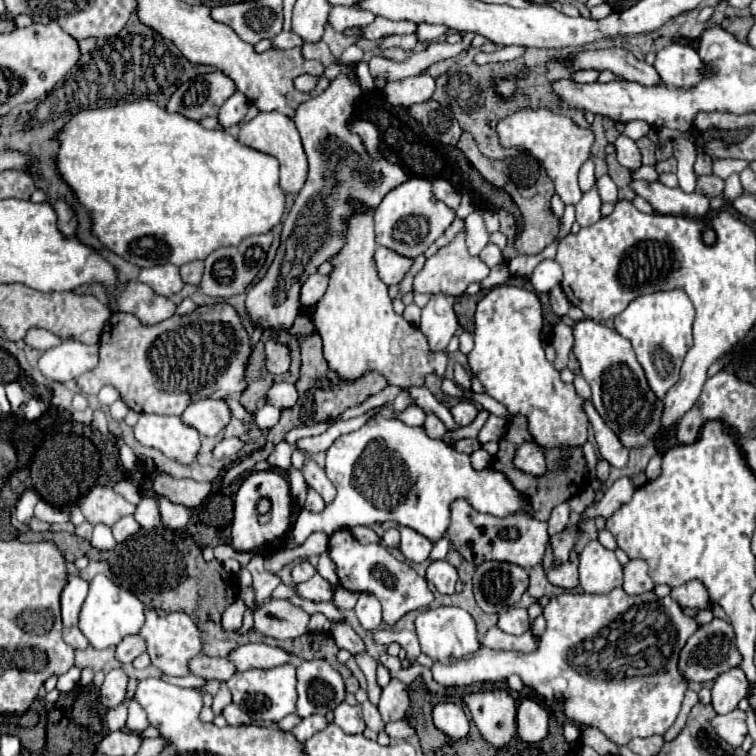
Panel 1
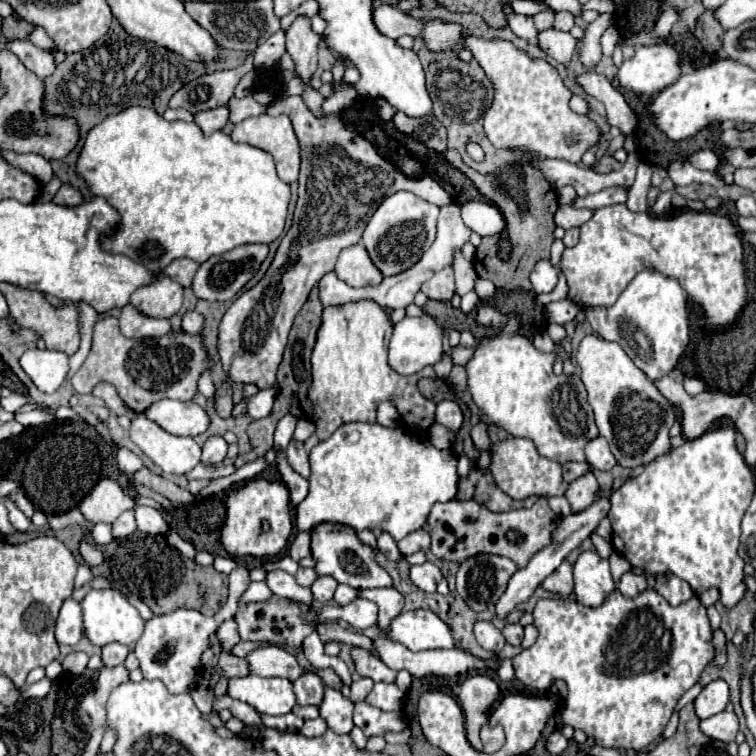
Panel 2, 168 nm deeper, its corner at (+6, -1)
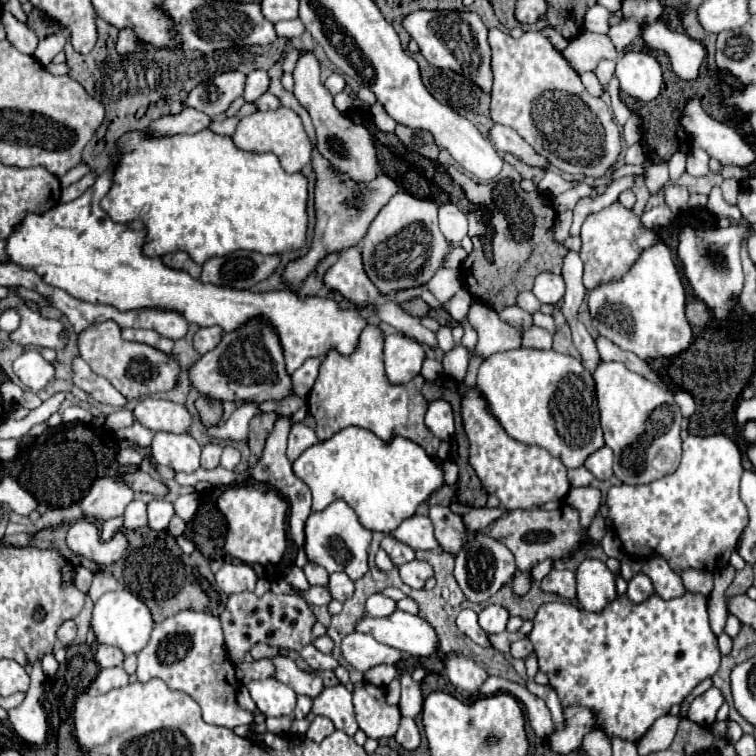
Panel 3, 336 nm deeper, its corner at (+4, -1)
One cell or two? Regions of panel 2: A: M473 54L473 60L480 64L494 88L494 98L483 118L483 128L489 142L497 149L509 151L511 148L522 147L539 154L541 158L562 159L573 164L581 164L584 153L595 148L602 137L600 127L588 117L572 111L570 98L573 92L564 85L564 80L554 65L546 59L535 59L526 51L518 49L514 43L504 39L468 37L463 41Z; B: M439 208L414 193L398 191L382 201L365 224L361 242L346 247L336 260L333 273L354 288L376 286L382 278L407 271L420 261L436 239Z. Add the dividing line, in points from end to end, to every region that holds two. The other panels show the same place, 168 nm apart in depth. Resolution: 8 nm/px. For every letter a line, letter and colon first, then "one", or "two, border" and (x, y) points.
A: one
B: two, border (361, 241), (371, 262), (383, 277)

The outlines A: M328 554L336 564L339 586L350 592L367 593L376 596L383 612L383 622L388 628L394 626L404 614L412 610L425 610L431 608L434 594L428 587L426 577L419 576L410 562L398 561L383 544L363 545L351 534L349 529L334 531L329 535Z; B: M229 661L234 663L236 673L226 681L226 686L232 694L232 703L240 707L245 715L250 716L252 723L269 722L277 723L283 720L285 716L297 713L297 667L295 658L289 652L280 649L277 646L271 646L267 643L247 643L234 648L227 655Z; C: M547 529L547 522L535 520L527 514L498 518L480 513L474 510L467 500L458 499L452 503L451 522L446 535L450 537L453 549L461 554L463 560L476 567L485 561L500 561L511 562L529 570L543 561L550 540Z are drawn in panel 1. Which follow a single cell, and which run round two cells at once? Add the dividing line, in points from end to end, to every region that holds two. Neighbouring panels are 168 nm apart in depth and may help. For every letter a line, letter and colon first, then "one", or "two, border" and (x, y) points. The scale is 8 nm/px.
A: one
B: two, border (294, 662), (287, 661), (271, 667), (251, 668), (236, 672)
C: one

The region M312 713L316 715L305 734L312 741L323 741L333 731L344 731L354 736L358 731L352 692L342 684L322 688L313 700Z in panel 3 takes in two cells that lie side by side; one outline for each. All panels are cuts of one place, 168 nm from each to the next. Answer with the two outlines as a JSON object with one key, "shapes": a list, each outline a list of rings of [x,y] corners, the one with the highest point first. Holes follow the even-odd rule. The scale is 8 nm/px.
{"shapes":[[[[342,684],[322,688],[313,700],[312,713],[328,717],[334,723],[335,730],[354,736],[358,731],[355,719],[352,692]]],[[[318,715],[314,717],[314,721],[310,723],[310,728],[305,734],[307,739],[312,739],[312,741],[323,741],[324,738],[328,737],[335,731],[334,723],[328,719],[328,717],[323,717],[323,715]]]]}

